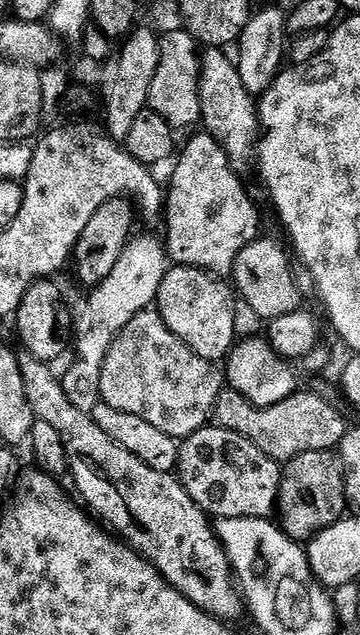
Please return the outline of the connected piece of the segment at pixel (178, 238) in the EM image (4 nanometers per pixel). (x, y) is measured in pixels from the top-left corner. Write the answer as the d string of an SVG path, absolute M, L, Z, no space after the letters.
M199 133L179 154L174 178L164 197L164 244L174 265L202 269L211 275L230 275L240 251L259 240L258 209L246 194L241 179L234 174L235 166L222 145L209 133Z

